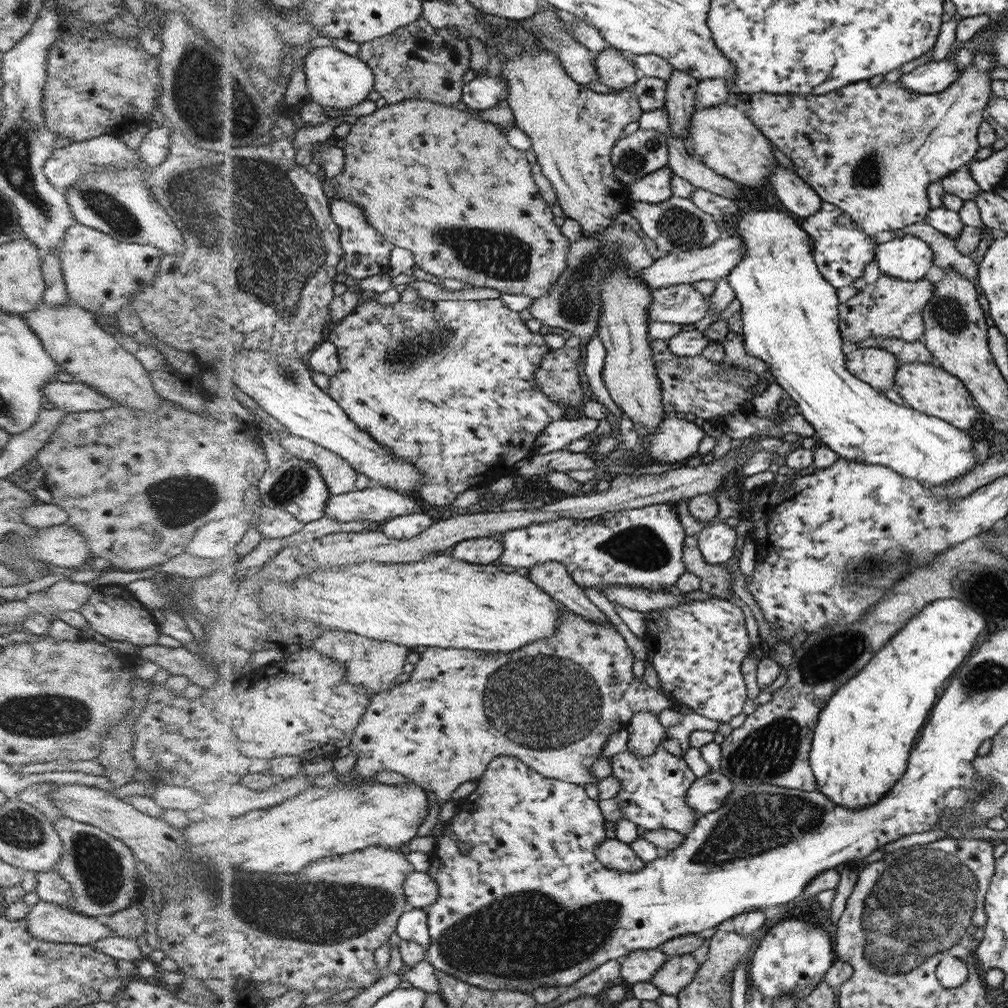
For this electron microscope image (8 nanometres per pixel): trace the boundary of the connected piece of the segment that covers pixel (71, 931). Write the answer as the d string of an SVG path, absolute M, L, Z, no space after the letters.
M43 900L31 906L27 914L27 929L32 936L56 944L91 945L101 938L114 935L104 919Z

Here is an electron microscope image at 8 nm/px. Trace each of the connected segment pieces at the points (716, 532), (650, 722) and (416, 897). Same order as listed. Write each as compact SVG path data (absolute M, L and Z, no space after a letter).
M729 522L713 523L697 534L699 549L705 561L722 565L732 558L734 546L738 542L734 528Z
M646 711L634 714L626 729L628 731L626 752L638 756L654 754L654 750L658 750L665 734L665 727L658 722L658 715Z
M413 872L405 884L413 908L426 909L441 897L441 884L429 872Z

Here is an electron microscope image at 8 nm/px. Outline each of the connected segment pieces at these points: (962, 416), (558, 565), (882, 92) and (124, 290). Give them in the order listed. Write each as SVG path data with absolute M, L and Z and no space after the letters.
M907 362L898 369L897 383L894 390L907 402L906 406L924 414L934 415L936 418L945 419L954 426L966 431L974 426L978 418L976 406L972 408L972 398L969 389L962 380L944 371L938 365L925 364L924 362Z
M550 560L532 566L528 577L554 600L558 600L567 610L575 612L578 616L597 624L609 621L608 617L586 597L585 588L574 582L561 562Z
M983 48L981 52L975 53L975 62L972 66L966 67L965 71L946 90L934 94L910 92L904 86L900 86L899 81L884 83L883 79L878 79L874 86L871 86L868 80L858 81L828 94L797 95L791 92L786 94L760 92L743 98L740 108L767 138L792 161L792 164L796 167L797 175L803 178L823 201L841 207L846 214L850 214L854 227L860 232L878 234L883 231L896 231L909 227L914 223L923 222L932 208L927 195L928 186L934 181L940 181L956 169L960 169L961 166L968 165L976 156L978 149L982 147L978 142L977 134L980 132L980 126L986 118L989 101L992 100L992 82L989 77L989 70L996 66L993 54L987 48Z
M76 222L68 230L58 248L58 257L61 261L61 272L72 303L98 316L117 316L118 312L133 304L134 296L153 283L158 278L161 267L161 253L156 246L139 243L124 243L103 234L98 230Z

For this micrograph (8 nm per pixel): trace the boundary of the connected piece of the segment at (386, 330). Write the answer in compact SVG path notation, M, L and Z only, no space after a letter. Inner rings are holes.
M367 293L363 296L362 304L360 304L358 310L329 331L328 340L338 345L343 367L338 375L332 378L329 393L345 407L345 411L350 415L350 418L353 418L362 430L373 434L378 442L387 446L391 452L395 452L399 458L405 458L413 462L425 474L425 481L423 485L417 488L417 494L421 495L421 498L427 500L429 504L448 506L452 502L456 502L458 496L464 494L466 490L470 490L471 487L485 487L501 476L514 477L516 472L514 462L523 458L530 458L536 454L533 447L536 437L540 436L540 433L544 432L544 429L551 422L568 420L568 414L565 414L565 406L559 404L557 400L550 400L549 395L545 394L537 380L537 367L540 366L542 357L549 353L551 348L546 346L542 336L532 336L532 332L526 328L526 322L520 318L520 314L510 310L498 298L476 301L442 300L441 302L432 300L428 302L426 298L418 298L412 303L399 301L396 304L386 305L378 302L376 294ZM408 314L412 318L414 330L418 332L416 336L408 334Z

